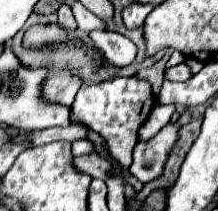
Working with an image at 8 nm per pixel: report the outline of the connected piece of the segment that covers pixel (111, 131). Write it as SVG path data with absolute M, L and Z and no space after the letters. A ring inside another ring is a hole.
M114 77L114 79L102 81L102 83L92 83L92 85L82 87L76 93L76 99L70 107L72 123L84 125L108 141L110 153L116 159L116 163L122 171L122 177L133 187L135 193L141 190L143 184L128 173L128 165L132 163L132 149L138 141L138 129L148 119L154 103L156 103L154 99L156 97L152 93L150 81L146 81L146 79L142 81L138 77Z

